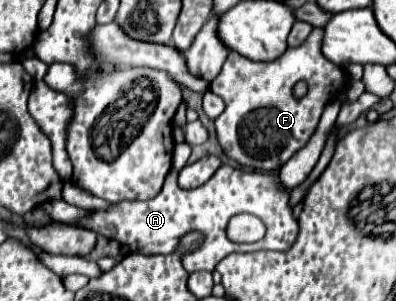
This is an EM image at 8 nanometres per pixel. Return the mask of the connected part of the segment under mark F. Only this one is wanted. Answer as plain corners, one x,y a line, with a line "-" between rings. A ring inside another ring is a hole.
315,28
301,46
287,48
285,54
273,62
253,62
239,52
227,56
209,90
225,102
225,112
215,120
215,128
219,144
229,158
241,166
269,172
279,170
309,142
325,106
337,100
345,88
345,70
323,56
321,44
323,28
-
299,80
309,86
305,100
293,98
293,86

